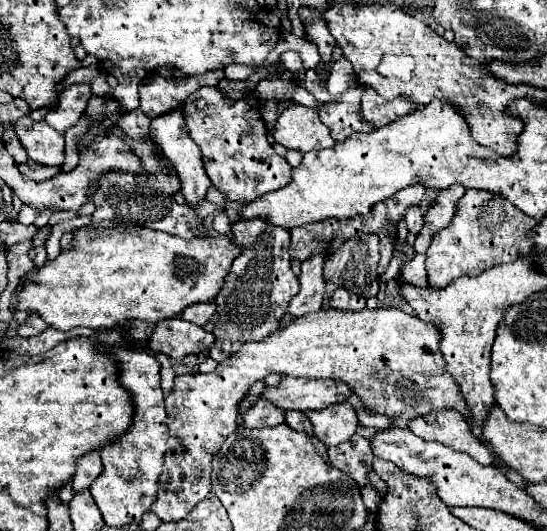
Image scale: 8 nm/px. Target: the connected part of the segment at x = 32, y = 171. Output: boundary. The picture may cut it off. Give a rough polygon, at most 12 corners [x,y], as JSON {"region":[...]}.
{"region":[[28,159],[18,171],[34,181],[46,181],[60,173],[60,167],[36,165]]}

